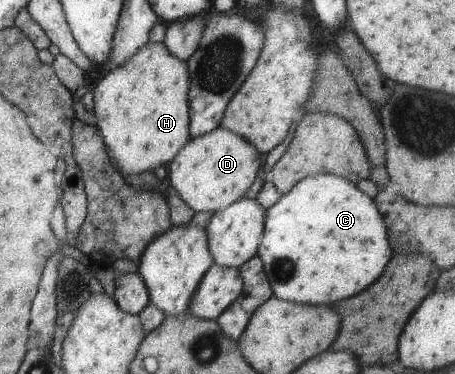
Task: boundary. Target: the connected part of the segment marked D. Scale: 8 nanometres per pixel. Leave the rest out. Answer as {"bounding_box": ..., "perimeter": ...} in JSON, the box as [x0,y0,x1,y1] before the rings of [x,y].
{"bounding_box":[166,126,263,213],"perimeter":[[[221,126],[189,138],[166,164],[170,185],[195,213],[216,212],[238,200],[254,182],[263,156],[240,135]]]}

